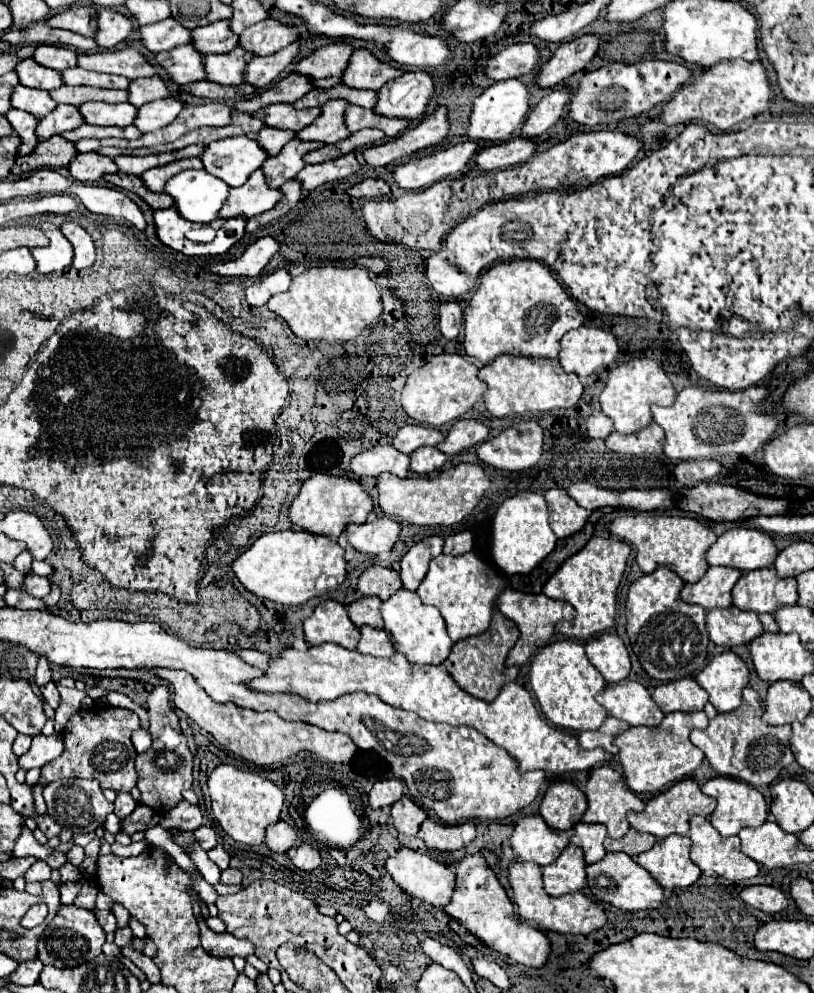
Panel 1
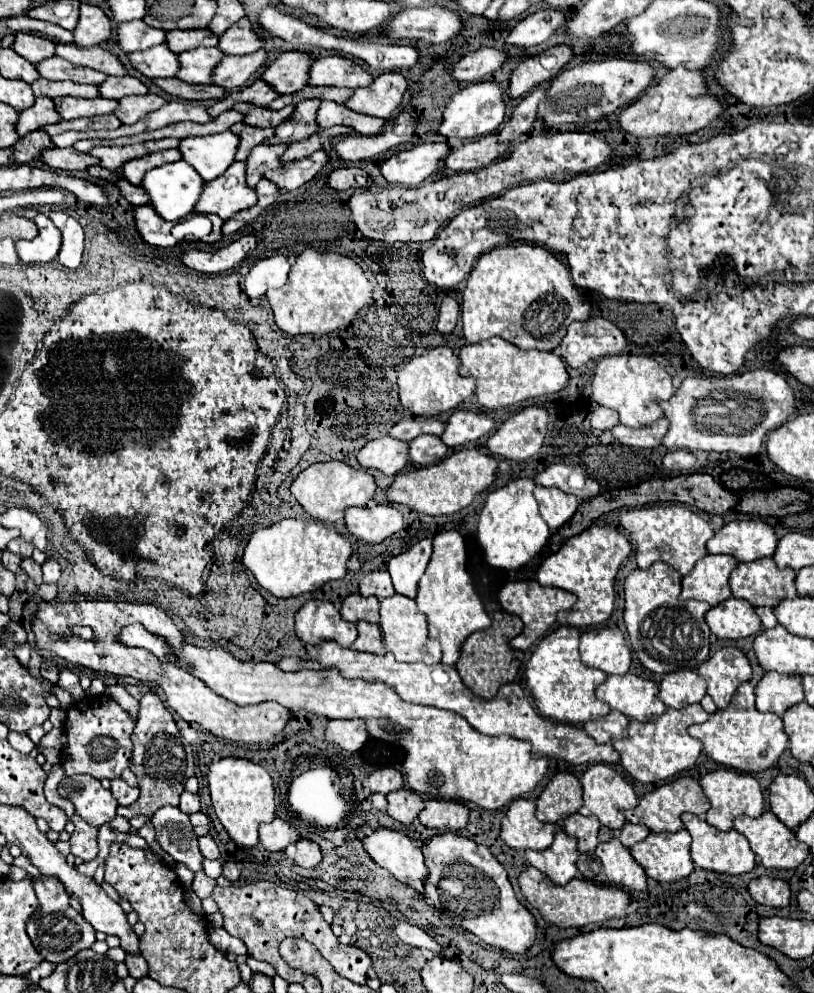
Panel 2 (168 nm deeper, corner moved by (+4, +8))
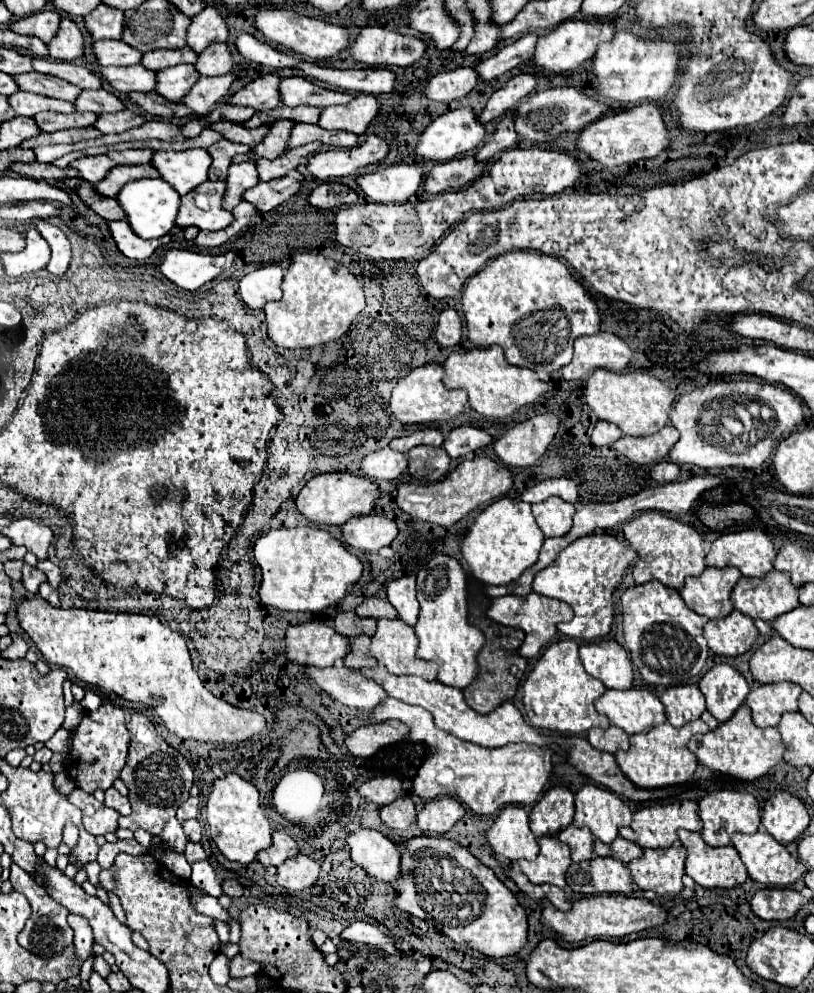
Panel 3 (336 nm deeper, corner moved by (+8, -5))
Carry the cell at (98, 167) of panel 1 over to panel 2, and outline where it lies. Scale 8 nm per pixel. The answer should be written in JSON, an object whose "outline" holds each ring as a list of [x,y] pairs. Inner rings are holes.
{"outline":[[[74,147],[66,149],[46,149],[42,161],[58,171],[86,171],[90,165],[96,165],[96,157],[90,153],[80,153]]]}

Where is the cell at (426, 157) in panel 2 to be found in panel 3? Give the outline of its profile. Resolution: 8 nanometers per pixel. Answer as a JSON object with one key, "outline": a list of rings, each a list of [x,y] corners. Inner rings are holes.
{"outline":[[[394,164],[356,178],[358,188],[378,204],[402,204],[422,184],[422,166]]]}

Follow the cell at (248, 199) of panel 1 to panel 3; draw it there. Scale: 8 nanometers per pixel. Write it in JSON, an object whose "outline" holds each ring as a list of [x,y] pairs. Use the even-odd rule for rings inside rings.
{"outline":[[[202,182],[196,190],[190,190],[180,200],[180,214],[176,226],[196,226],[200,230],[222,230],[232,222],[232,214],[222,208],[226,184],[224,182]]]}

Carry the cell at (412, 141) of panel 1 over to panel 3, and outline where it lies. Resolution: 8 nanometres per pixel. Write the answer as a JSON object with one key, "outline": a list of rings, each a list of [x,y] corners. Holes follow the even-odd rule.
{"outline":[[[368,134],[368,138],[364,138],[354,148],[332,148],[328,152],[312,154],[306,162],[306,168],[316,180],[332,182],[334,178],[352,176],[360,168],[384,160],[386,154],[388,144],[382,138]]]}

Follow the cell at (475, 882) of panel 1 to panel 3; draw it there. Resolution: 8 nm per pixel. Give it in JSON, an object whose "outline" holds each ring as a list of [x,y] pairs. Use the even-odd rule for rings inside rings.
{"outline":[[[414,836],[402,844],[400,878],[394,906],[434,924],[456,944],[466,944],[490,958],[516,954],[526,944],[526,912],[516,896],[464,846],[444,836]]]}

